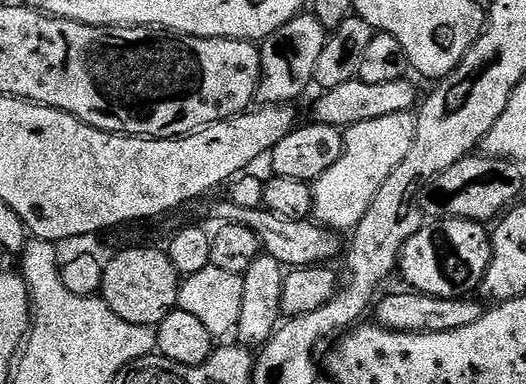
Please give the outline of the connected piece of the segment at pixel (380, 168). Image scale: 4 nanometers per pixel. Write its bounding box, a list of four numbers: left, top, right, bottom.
[311,112,415,233]

